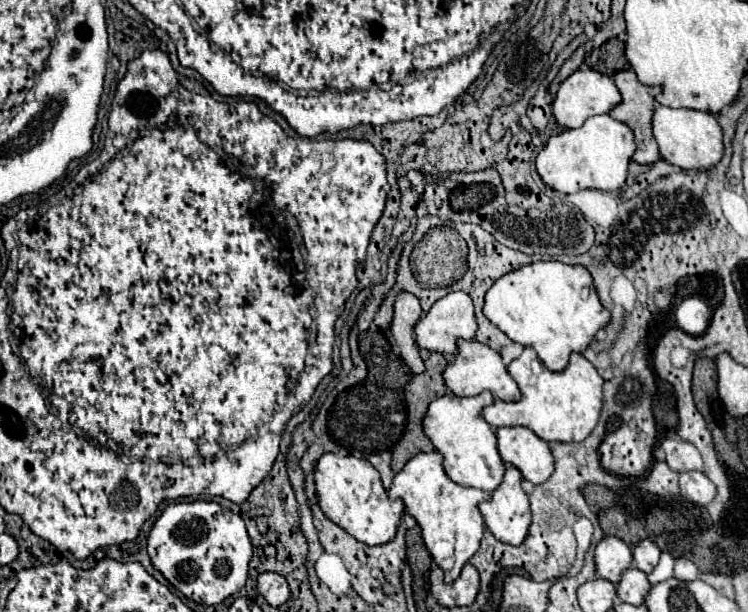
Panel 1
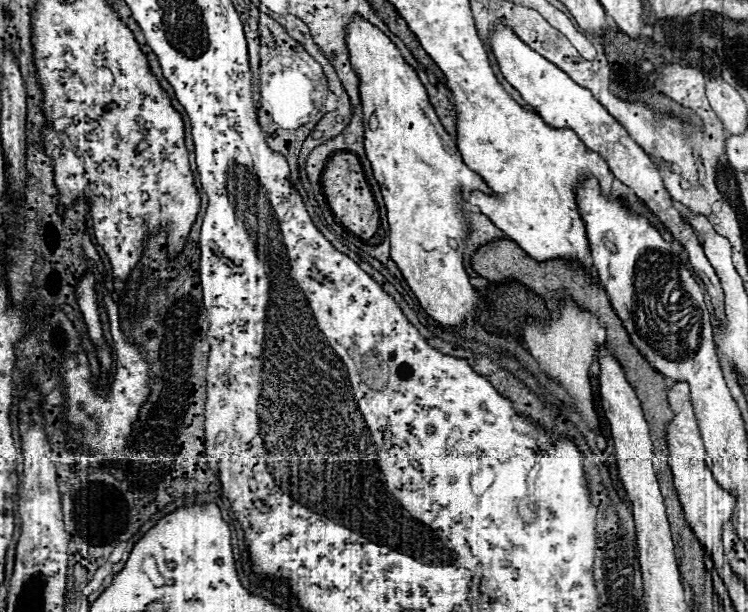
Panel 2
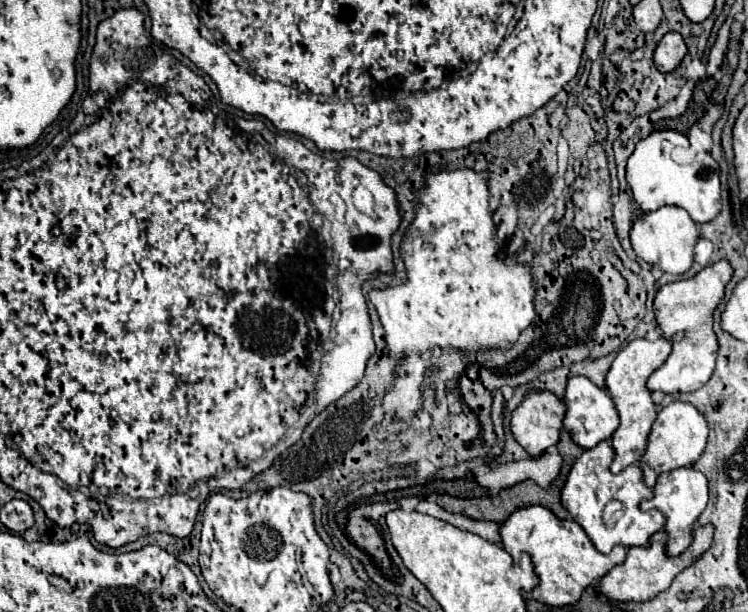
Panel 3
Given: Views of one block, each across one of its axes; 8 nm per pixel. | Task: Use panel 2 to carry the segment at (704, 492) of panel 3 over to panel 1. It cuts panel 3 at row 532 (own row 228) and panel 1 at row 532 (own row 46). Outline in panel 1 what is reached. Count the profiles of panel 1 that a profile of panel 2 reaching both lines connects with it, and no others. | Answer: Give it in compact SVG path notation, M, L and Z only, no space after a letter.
M508 466L502 484L492 492L492 500L480 504L488 530L510 546L520 546L526 540L532 520L530 502L520 482L522 474L518 468Z

